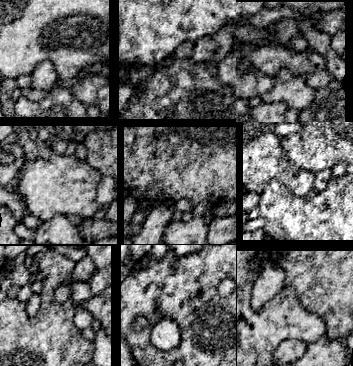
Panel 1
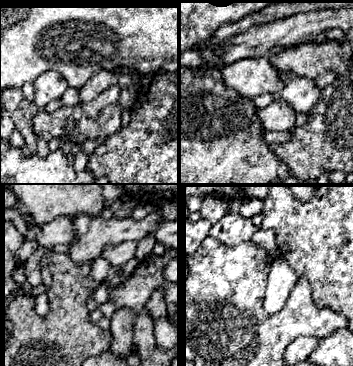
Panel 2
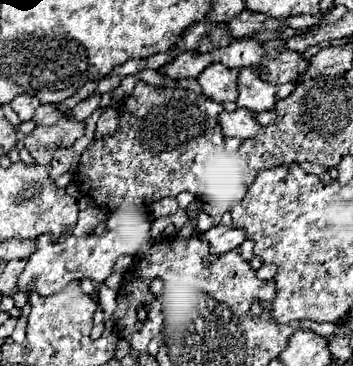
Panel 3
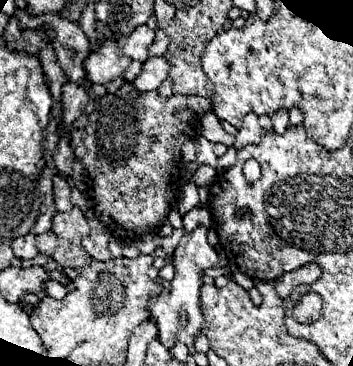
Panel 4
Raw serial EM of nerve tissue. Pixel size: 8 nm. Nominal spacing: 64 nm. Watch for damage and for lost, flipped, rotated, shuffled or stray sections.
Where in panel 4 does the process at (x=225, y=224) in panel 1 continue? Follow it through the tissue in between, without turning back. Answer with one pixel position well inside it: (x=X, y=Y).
(x=251, y=132)

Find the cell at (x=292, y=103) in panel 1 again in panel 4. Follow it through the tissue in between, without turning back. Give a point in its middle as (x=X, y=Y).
(x=137, y=46)

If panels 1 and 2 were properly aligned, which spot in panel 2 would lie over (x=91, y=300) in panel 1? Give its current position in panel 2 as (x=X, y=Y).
(x=103, y=297)

